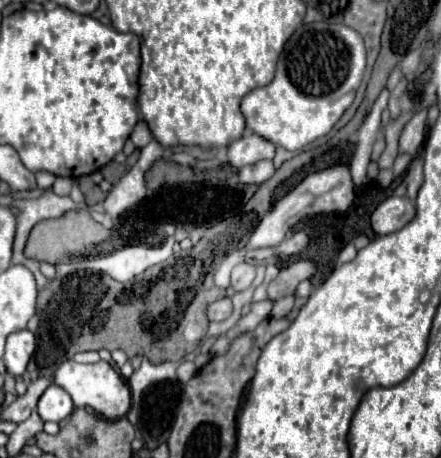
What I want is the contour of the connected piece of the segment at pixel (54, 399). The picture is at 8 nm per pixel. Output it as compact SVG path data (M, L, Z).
M51 384L39 398L37 410L45 422L61 422L73 412L73 402L63 388Z

